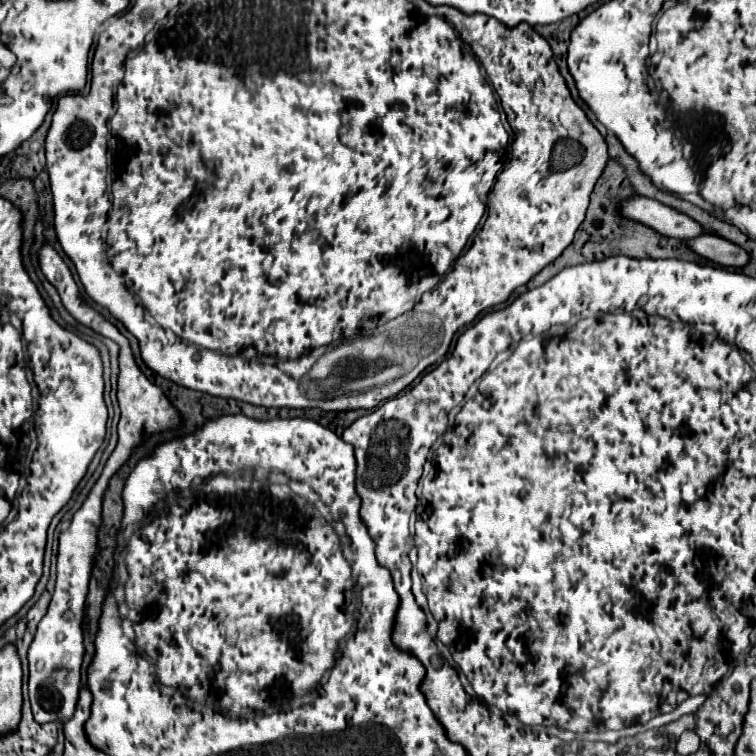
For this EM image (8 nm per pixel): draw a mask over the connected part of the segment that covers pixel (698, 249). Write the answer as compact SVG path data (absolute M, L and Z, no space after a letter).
M712 234L698 236L698 240L688 242L688 246L696 254L700 254L700 256L704 256L704 258L720 264L720 266L742 268L750 260L748 252L744 248L740 248L738 244L734 244L730 240L724 240L720 236L712 236Z

